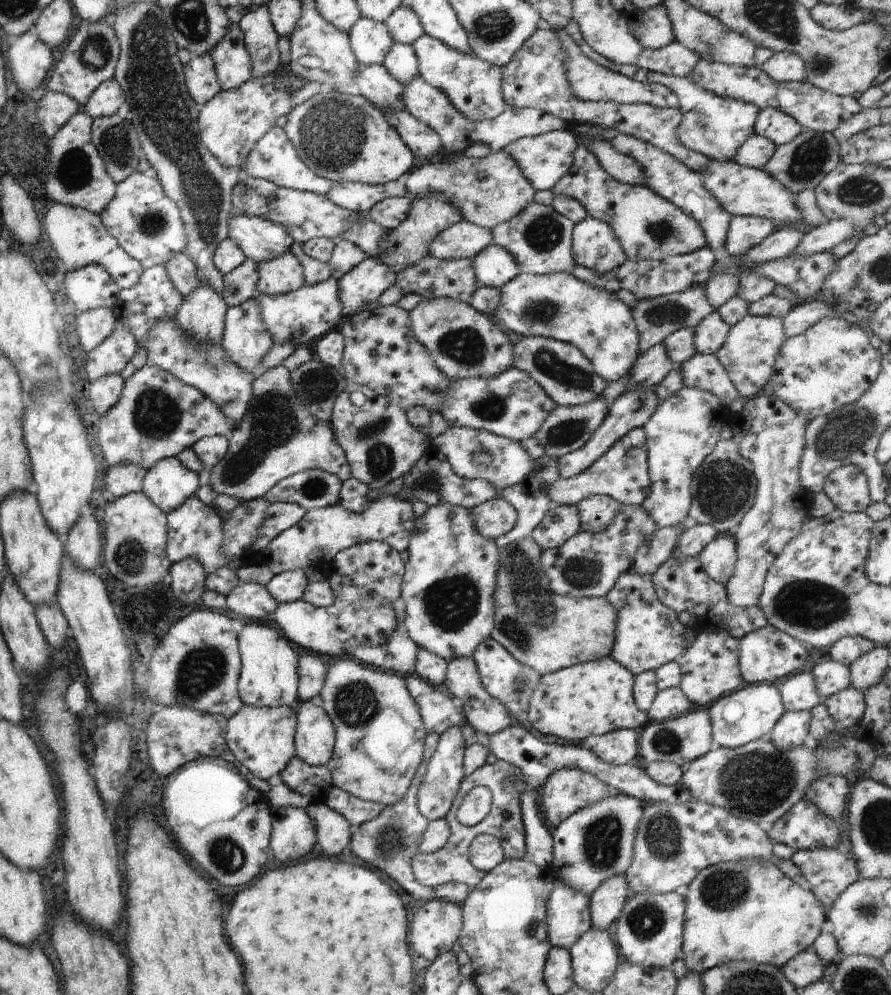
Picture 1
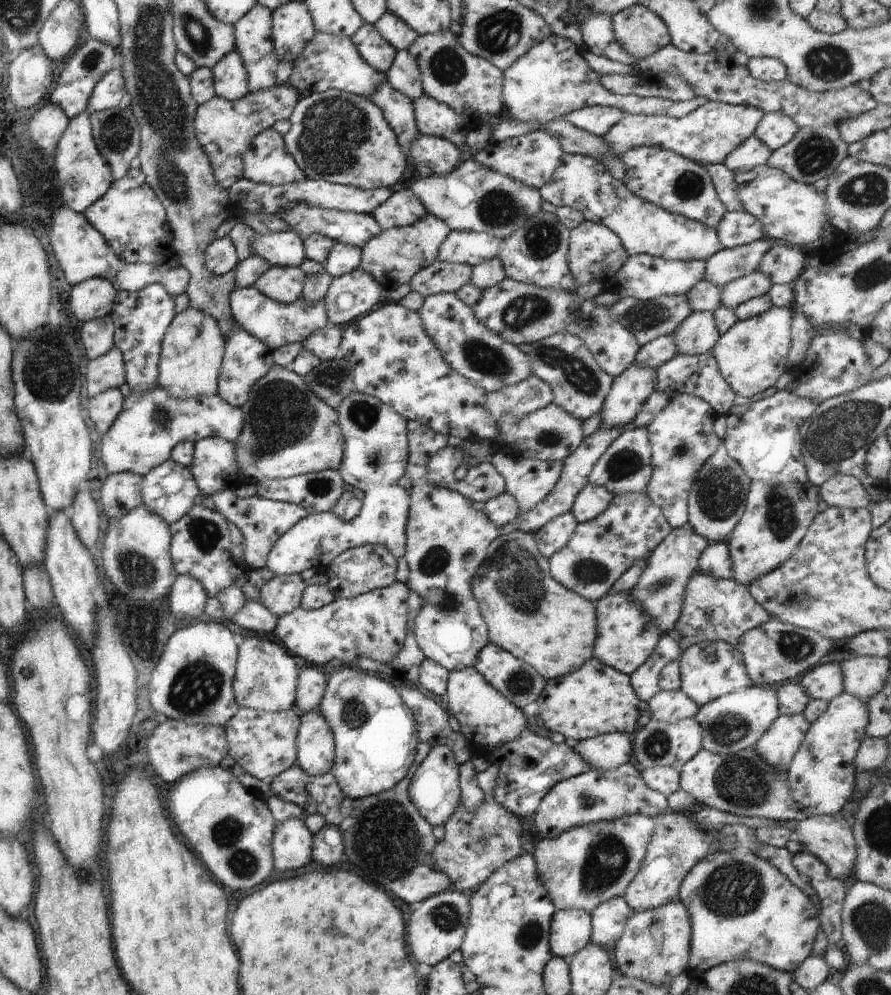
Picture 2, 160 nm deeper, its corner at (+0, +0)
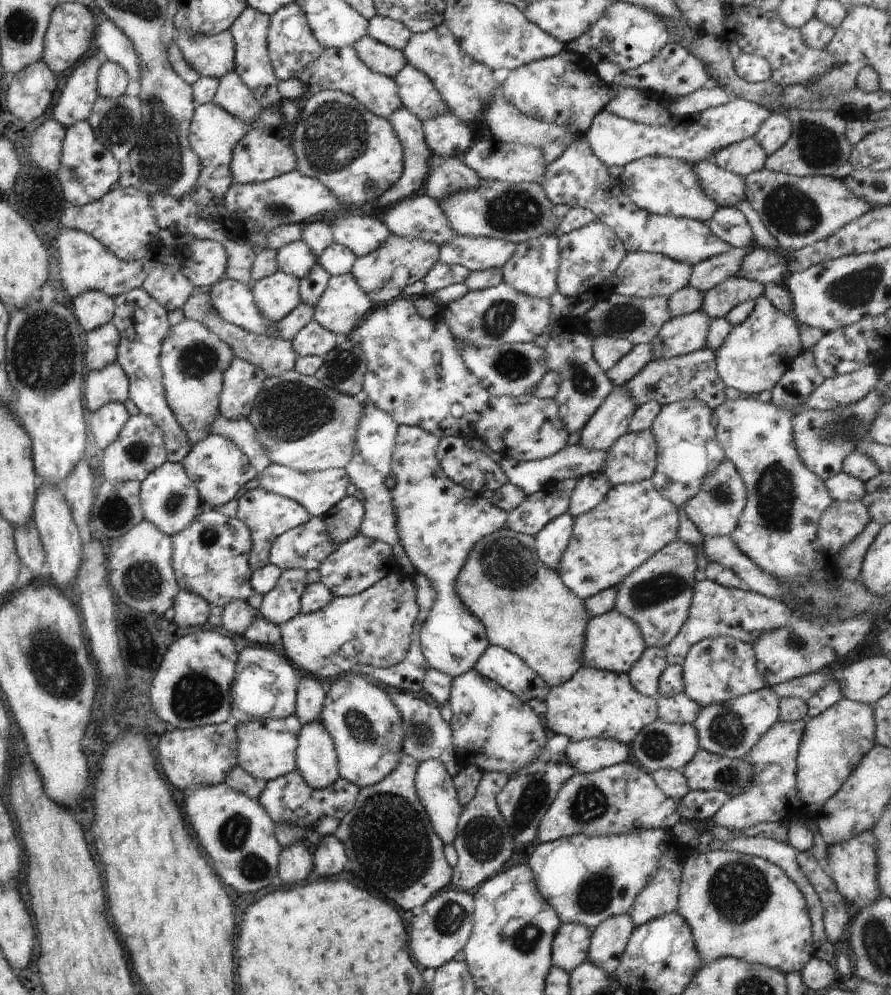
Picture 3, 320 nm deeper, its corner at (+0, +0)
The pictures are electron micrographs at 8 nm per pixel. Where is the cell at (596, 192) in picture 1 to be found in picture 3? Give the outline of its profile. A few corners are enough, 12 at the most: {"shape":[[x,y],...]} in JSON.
{"shape":[[583,135],[548,164],[552,204],[590,210],[627,253],[693,266],[732,249],[701,221],[654,215]]}

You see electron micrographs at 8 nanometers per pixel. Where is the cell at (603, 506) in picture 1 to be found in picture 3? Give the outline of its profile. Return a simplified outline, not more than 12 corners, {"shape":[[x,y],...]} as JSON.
{"shape":[[603,473],[579,477],[566,512],[575,518],[595,508],[610,485]]}

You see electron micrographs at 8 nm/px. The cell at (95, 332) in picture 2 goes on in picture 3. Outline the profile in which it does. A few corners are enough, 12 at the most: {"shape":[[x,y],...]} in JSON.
{"shape":[[109,322],[82,335],[84,366],[116,362],[118,332]]}

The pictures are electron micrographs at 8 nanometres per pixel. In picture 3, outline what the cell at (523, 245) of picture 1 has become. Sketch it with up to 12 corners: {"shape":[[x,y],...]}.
{"shape":[[556,234],[517,243],[500,268],[524,296],[548,300],[556,289]]}

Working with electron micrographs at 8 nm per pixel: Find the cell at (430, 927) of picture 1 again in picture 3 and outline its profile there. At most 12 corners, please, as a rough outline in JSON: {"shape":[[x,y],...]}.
{"shape":[[472,893],[435,894],[413,911],[409,950],[423,968],[452,960],[472,929]]}

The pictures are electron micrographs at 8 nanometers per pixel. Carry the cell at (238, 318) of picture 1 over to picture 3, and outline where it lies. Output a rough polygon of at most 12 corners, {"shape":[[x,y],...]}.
{"shape":[[233,357],[223,371],[218,414],[246,419],[264,378]]}

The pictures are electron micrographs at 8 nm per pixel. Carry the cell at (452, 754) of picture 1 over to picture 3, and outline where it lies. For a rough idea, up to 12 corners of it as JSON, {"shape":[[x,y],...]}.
{"shape":[[438,760],[417,765],[414,787],[433,832],[452,844],[462,807]]}

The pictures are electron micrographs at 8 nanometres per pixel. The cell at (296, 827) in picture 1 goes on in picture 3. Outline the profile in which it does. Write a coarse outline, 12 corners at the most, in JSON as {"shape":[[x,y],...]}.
{"shape":[[305,840],[280,849],[275,874],[281,884],[305,880],[313,870]]}

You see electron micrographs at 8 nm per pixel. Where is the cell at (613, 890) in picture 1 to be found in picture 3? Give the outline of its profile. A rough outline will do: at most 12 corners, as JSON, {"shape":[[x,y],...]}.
{"shape":[[628,914],[591,930],[586,960],[611,978],[633,929]]}

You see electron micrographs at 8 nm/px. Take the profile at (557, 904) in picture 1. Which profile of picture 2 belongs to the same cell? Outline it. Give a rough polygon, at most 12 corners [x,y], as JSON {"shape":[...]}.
{"shape":[[556,910],[550,953],[571,958],[590,942],[590,914]]}

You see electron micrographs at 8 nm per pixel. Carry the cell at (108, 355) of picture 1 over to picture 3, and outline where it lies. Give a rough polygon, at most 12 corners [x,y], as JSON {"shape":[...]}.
{"shape":[[119,365],[87,371],[85,408],[92,414],[128,398]]}

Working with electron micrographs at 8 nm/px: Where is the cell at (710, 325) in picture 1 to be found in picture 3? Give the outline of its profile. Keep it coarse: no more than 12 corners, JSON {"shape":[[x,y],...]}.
{"shape":[[669,318],[648,342],[652,358],[703,349],[710,318]]}

